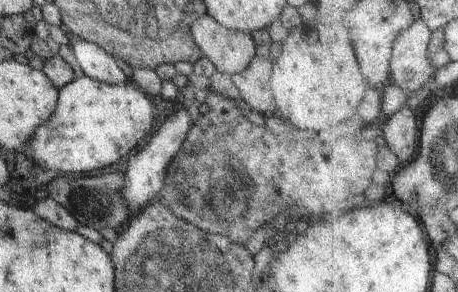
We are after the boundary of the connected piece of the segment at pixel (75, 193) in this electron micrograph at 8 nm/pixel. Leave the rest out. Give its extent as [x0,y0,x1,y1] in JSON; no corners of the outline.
[46,171,128,232]

